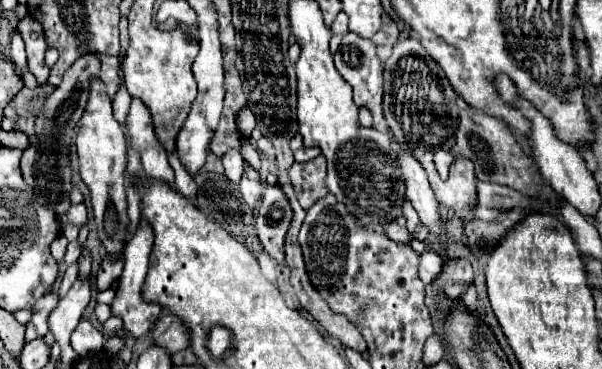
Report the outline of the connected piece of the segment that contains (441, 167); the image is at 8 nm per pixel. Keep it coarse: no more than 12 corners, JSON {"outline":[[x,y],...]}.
{"outline":[[448,150],[436,152],[436,168],[440,174],[448,174],[454,154]]}

